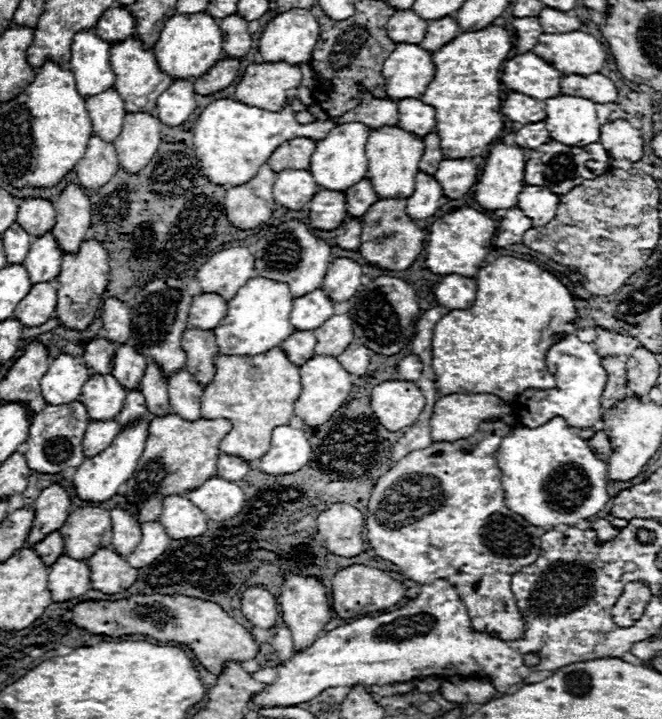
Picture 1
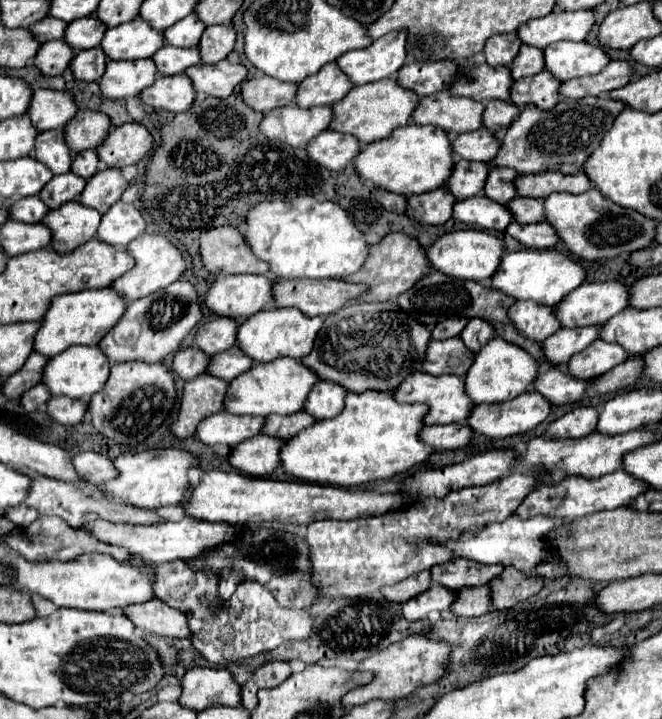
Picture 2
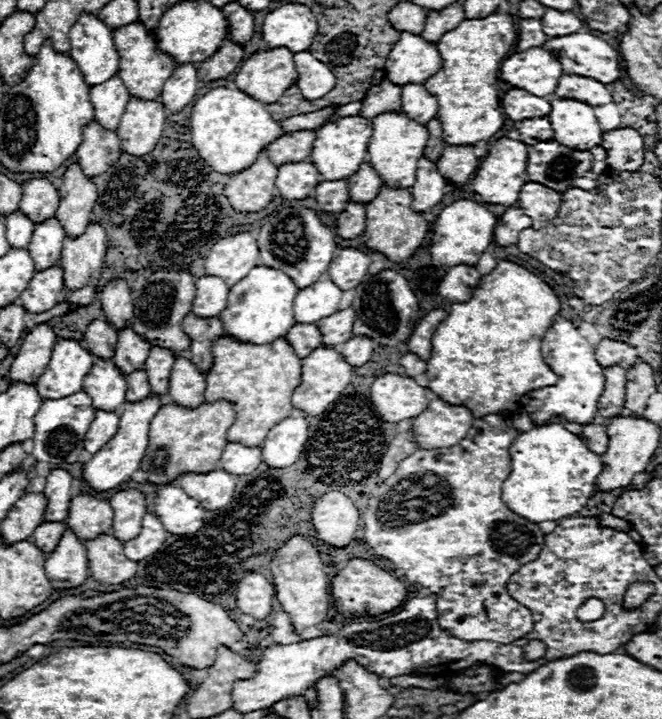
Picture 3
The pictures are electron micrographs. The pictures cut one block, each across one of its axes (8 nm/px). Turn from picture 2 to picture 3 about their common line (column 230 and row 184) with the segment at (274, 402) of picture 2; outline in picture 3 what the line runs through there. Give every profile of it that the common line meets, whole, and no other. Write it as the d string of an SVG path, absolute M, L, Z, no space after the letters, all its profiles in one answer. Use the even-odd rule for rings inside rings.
M386 112L376 116L374 120L374 132L368 140L368 164L374 168L374 172L380 176L382 186L388 188L412 188L416 180L416 164L424 154L428 130L422 124L416 124L408 120L404 114Z

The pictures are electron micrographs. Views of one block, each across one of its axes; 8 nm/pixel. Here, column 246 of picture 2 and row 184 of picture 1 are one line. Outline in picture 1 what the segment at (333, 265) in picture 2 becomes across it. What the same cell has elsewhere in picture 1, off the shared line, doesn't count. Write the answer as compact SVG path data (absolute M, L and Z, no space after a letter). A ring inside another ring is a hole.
M224 98L214 100L200 114L194 128L194 152L200 160L204 176L216 186L242 186L252 180L260 166L266 164L270 154L292 138L312 138L314 142L328 136L328 132L336 126L334 122L312 122L298 124L296 114L304 110L304 104L296 98L294 104L286 104L282 112L268 112L252 106L244 106L236 100Z

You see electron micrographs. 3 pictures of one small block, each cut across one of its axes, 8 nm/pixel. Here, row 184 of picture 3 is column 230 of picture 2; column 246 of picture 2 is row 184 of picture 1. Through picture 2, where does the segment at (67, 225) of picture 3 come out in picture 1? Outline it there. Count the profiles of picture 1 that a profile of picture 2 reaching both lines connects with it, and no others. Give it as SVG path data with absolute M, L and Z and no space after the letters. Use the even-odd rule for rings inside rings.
M70 184L58 196L54 208L56 226L52 234L64 254L76 254L82 240L86 240L86 230L90 228L90 200L78 186Z

